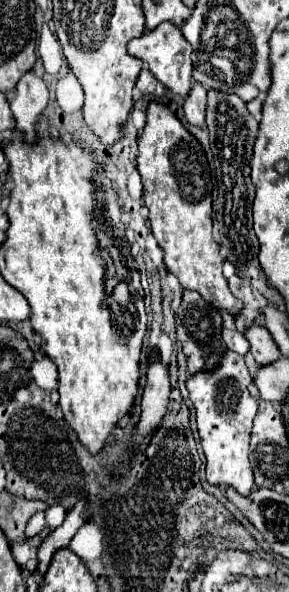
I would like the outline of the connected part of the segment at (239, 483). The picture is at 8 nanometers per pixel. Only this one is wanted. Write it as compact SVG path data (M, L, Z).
M226 350L222 354L214 370L200 370L186 382L198 416L198 434L206 456L206 480L218 486L232 486L240 494L248 494L254 488L248 444L252 420L258 412L258 402L248 392L250 382L252 376L244 364L244 356L232 350Z

